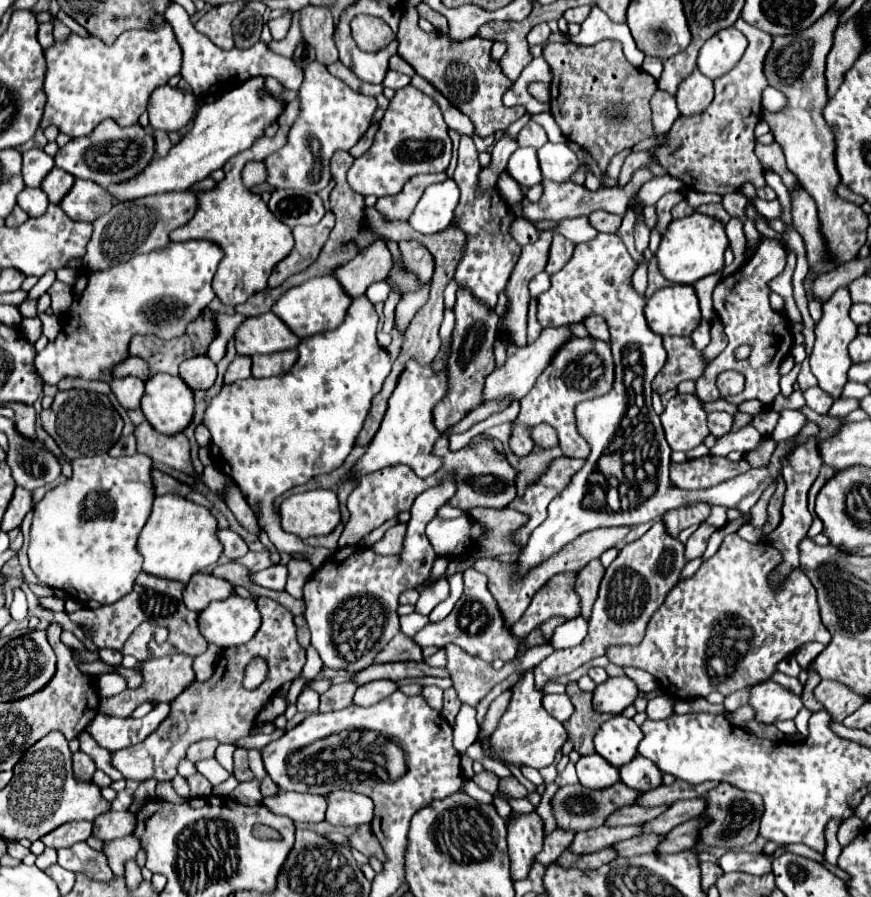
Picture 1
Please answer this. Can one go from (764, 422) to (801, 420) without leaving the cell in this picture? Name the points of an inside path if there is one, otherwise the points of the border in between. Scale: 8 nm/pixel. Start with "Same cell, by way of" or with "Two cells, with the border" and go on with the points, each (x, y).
Two cells, with the border (772, 436), (773, 431), (775, 430), (777, 423), (779, 422), (780, 413)

